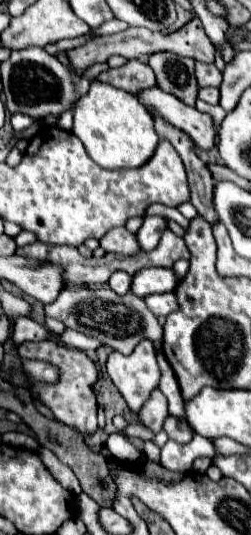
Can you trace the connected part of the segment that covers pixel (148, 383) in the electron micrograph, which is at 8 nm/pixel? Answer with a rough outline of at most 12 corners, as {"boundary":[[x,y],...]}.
{"boundary":[[142,339],[106,369],[132,413],[160,381],[156,349]]}

